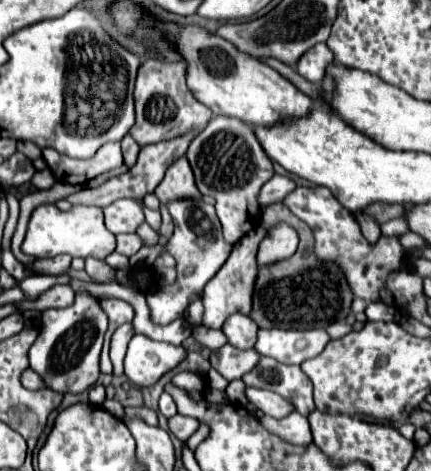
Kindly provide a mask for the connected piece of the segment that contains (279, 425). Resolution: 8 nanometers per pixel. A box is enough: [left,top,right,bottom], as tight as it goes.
[261,411,313,445]

